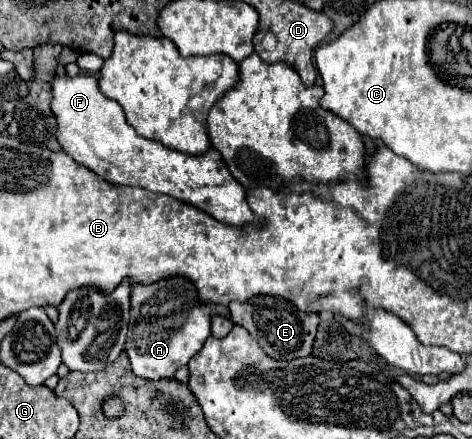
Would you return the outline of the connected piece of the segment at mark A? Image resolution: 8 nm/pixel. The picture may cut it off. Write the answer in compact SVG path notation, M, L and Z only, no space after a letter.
M174 275L154 283L132 285L132 309L126 339L126 353L134 375L144 379L172 379L176 369L188 365L204 341L210 337L210 305L200 303L196 285L184 277Z

